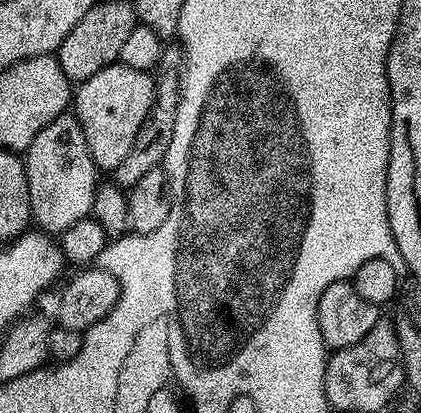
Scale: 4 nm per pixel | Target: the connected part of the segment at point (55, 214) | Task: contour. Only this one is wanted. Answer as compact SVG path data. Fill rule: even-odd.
M67 113L44 125L44 129L36 133L36 141L26 147L24 162L30 214L43 232L61 233L91 214L100 171L94 166L92 153L88 153L88 141L84 141L84 129L77 115Z

